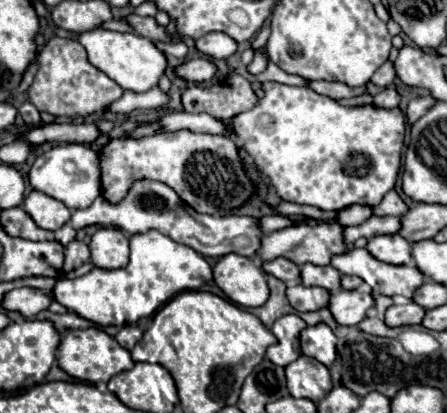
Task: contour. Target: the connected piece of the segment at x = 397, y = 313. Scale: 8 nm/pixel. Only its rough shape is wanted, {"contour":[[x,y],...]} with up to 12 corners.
{"contour":[[414,302],[390,306],[384,322],[390,328],[416,326],[424,308]]}

